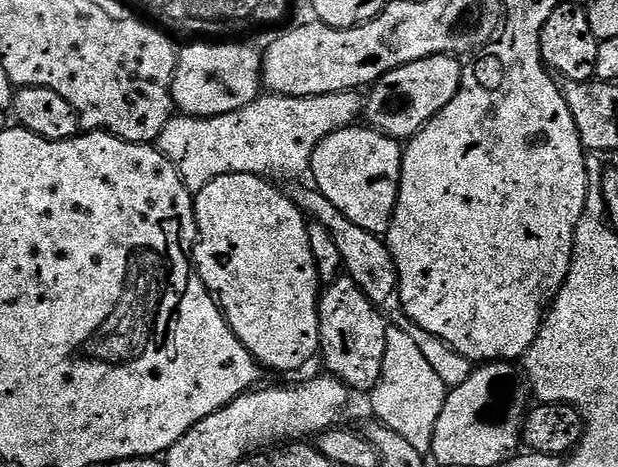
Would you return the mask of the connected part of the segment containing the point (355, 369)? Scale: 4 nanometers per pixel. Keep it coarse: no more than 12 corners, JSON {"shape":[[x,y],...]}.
{"shape":[[339,277],[318,301],[320,359],[351,392],[384,369],[388,319]]}

